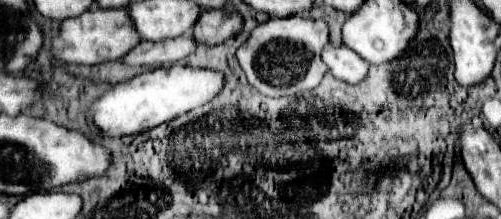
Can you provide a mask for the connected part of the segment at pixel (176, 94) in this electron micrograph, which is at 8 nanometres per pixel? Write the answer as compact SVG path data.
M180 64L170 68L156 68L104 92L104 96L90 106L90 128L106 136L138 134L208 104L224 88L224 84L226 76L220 70Z

